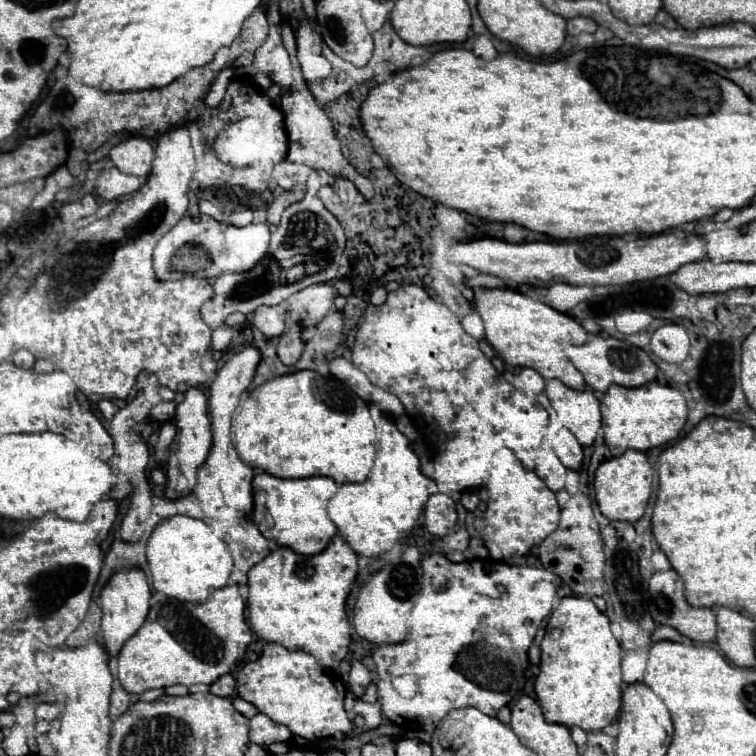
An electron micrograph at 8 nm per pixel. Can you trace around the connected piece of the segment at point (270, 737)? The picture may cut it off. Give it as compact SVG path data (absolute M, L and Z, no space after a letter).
M256 713L250 719L250 741L258 745L270 745L276 741L292 739L292 731L286 725L270 721L264 713Z

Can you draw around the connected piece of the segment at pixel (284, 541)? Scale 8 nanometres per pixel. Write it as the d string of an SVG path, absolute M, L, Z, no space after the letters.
M258 473L252 481L254 505L250 511L250 519L268 541L288 547L300 555L318 555L338 533L338 527L332 523L326 511L326 503L334 497L338 487L340 485L326 475L282 479L270 473Z

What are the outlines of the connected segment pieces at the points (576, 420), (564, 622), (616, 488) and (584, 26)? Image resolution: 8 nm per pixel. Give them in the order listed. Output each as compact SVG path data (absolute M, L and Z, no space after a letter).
M552 379L546 385L546 395L558 413L562 425L572 431L582 447L594 443L600 431L600 403L590 391L576 391Z
M566 597L554 609L548 623L548 635L542 641L542 673L535 678L534 691L542 705L546 723L564 727L582 727L590 731L602 731L618 721L622 711L622 673L620 673L622 649L612 635L610 621L602 615L590 599Z
M626 449L626 453L622 453L620 457L604 461L598 467L596 481L594 481L596 501L598 501L600 511L610 519L628 521L628 523L642 519L652 497L652 477L654 477L652 465L642 451Z
M574 17L574 19L568 19L568 33L572 35L572 37L578 37L580 33L594 33L596 31L596 23L592 21L592 19L588 19L588 17Z

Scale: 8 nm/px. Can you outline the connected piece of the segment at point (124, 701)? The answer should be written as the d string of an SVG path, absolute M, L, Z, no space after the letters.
M116 685L116 687L112 689L110 701L112 701L112 715L118 717L118 715L122 715L122 713L128 709L128 705L130 705L130 695L128 695L128 691L126 691L122 685Z

